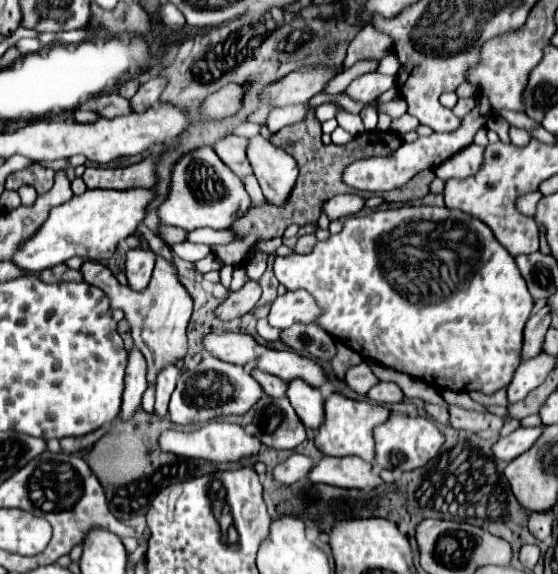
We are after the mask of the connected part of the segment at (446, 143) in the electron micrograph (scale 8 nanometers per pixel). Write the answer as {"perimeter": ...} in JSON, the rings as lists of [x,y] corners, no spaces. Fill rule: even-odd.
{"perimeter":[[[482,94],[478,98],[478,104],[476,108],[466,114],[462,118],[462,124],[460,128],[452,130],[452,132],[442,132],[442,134],[432,134],[432,136],[422,136],[418,138],[416,142],[408,144],[404,142],[396,152],[388,154],[388,156],[372,156],[372,158],[364,158],[364,160],[356,160],[352,162],[342,178],[344,178],[344,184],[350,186],[350,188],[356,188],[356,190],[366,190],[366,192],[390,192],[390,190],[396,190],[396,188],[402,188],[406,182],[410,182],[418,172],[426,170],[426,168],[436,168],[440,166],[444,160],[448,160],[450,156],[454,156],[456,152],[460,152],[462,148],[470,146],[472,140],[474,140],[474,134],[482,128],[482,124],[486,124],[486,120],[490,118],[490,100]]]}

